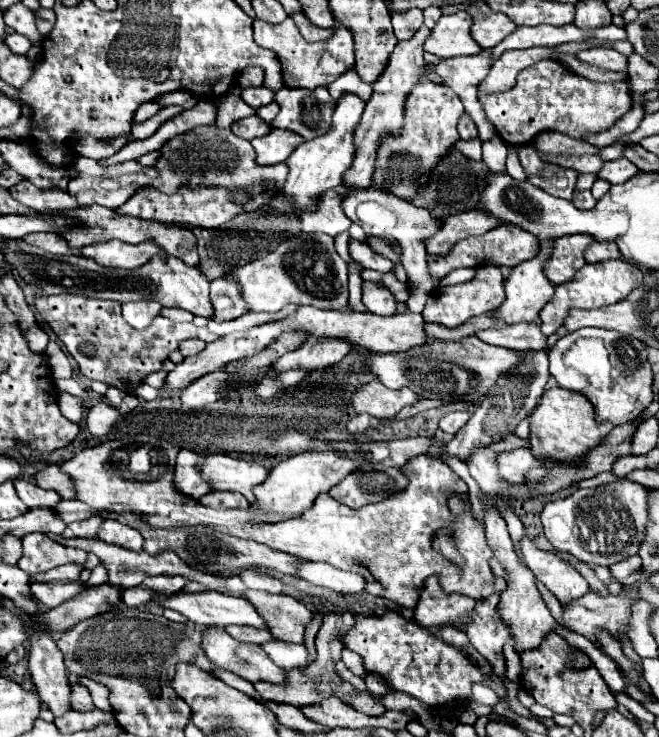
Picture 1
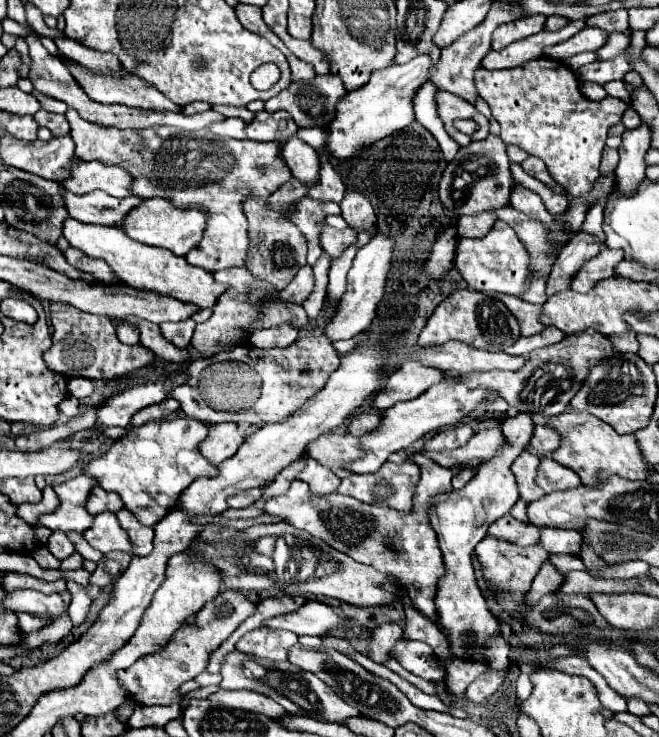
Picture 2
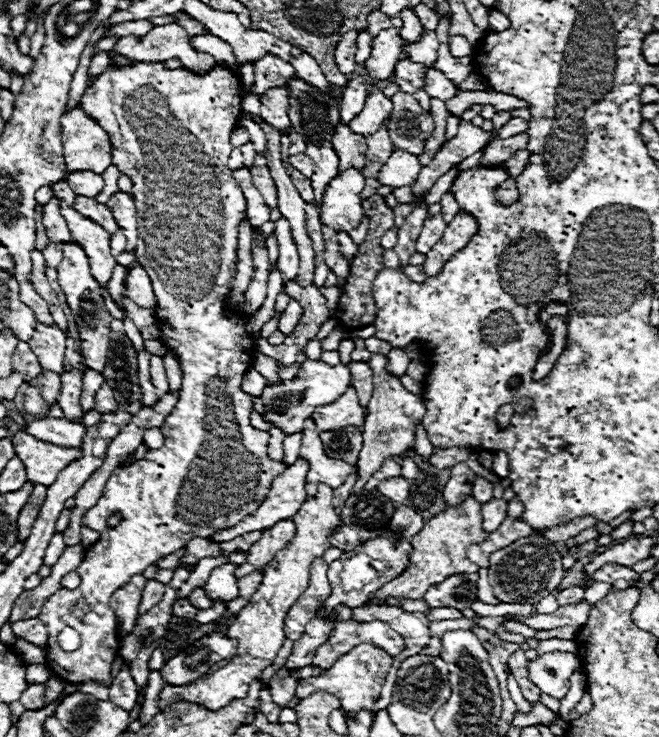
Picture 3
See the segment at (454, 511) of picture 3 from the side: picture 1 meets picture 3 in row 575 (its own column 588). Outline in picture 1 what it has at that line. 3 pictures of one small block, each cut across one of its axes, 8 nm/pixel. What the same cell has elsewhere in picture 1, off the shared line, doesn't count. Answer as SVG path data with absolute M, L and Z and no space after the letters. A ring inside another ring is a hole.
M552 386L542 394L540 404L532 410L530 448L540 460L576 466L586 458L586 454L592 448L602 444L602 440L610 434L612 428L614 428L612 424L596 424L592 404L582 394L564 390L560 386Z

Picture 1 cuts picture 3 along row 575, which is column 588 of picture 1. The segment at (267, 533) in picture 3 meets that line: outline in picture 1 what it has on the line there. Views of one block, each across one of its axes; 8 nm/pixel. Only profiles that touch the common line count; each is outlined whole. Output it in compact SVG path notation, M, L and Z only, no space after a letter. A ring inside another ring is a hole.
M580 234L558 238L556 250L552 252L552 258L548 260L546 270L544 270L548 278L552 278L552 282L556 284L570 282L574 274L586 264L584 252L592 242L594 242L592 236L580 236Z

